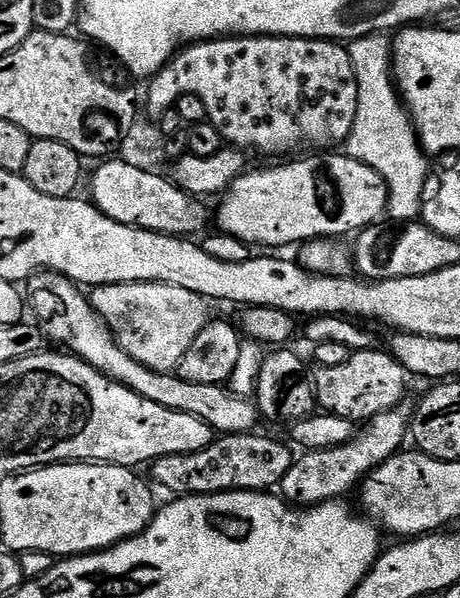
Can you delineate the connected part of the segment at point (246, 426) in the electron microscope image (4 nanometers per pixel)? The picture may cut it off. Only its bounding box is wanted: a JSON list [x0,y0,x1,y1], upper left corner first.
[28,271,260,436]

